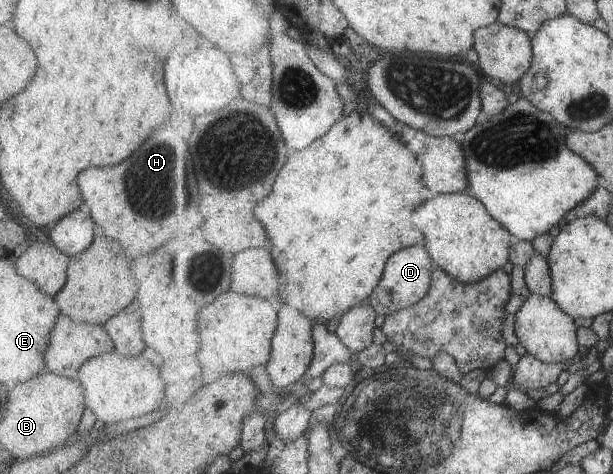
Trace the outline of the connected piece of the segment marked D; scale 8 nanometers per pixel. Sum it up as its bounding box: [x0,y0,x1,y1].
[365,244,435,318]

